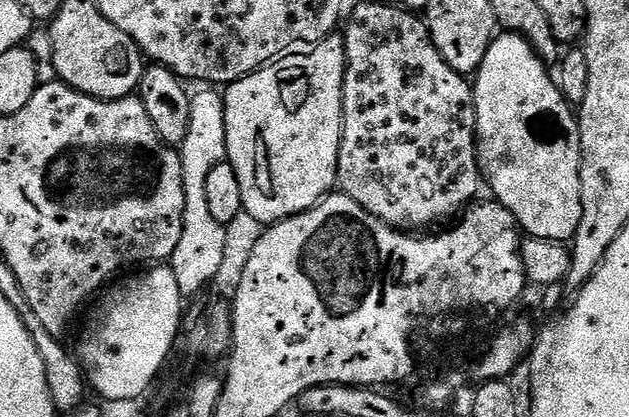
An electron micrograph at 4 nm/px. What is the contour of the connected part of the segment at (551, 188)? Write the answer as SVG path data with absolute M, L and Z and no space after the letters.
M501 33L487 49L487 57L483 57L483 65L471 83L477 110L477 160L481 166L481 178L488 190L489 187L493 190L492 198L502 203L517 219L518 228L535 239L557 235L557 183L545 179L545 147L537 147L537 143L529 139L529 131L525 131L525 123L529 123L533 115L545 111L545 79L550 74L546 60L537 54L525 36Z

